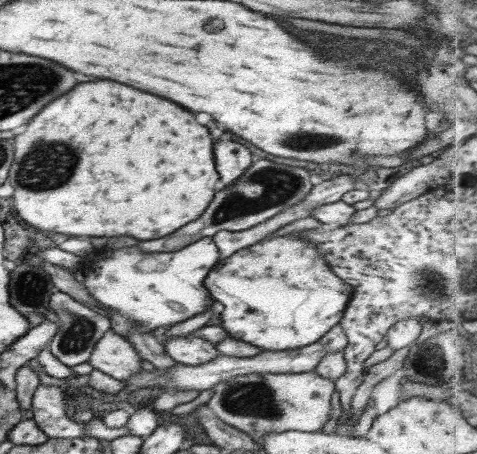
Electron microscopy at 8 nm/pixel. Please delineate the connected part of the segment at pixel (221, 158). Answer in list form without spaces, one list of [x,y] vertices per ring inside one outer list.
[[[229,140],[217,142],[217,146],[213,148],[213,156],[215,156],[215,170],[217,170],[219,182],[223,182],[223,186],[233,184],[252,163],[249,150],[241,144],[229,142]]]

